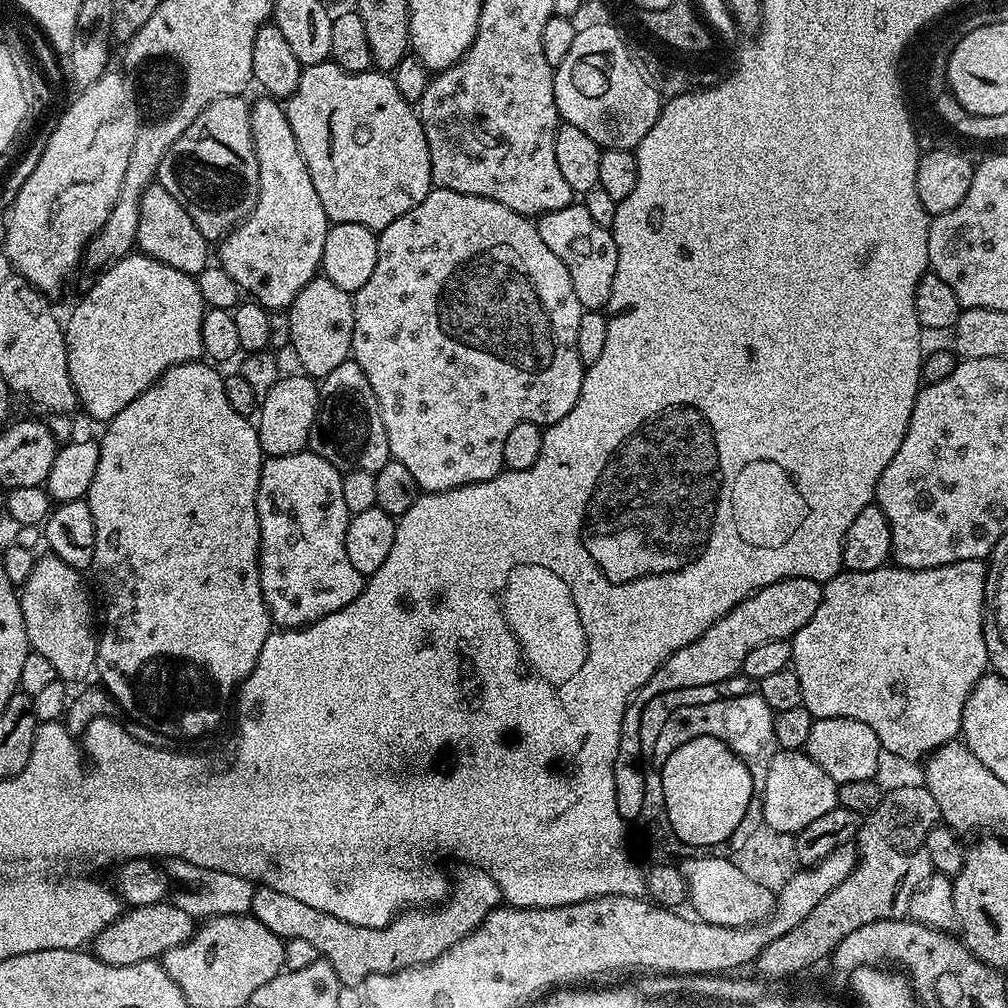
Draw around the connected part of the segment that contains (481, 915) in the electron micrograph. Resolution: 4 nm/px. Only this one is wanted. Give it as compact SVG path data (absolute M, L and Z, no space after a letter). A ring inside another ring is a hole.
M460 862L450 872L450 895L446 902L425 910L413 906L401 911L384 928L367 928L342 922L334 914L314 910L290 894L275 892L272 888L257 887L253 894L251 915L255 916L266 930L287 942L294 938L306 938L320 951L321 957L334 966L341 985L363 985L364 979L372 974L400 972L417 964L429 964L436 960L450 946L466 938L495 910L501 907L502 897L498 882L490 878L486 870L477 864Z

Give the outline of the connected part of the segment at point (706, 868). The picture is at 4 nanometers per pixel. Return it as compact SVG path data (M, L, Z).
M692 854L681 859L678 867L688 887L687 903L692 904L693 910L696 911L693 913L708 924L746 928L749 924L767 920L776 906L773 889L743 875L739 866L726 856Z

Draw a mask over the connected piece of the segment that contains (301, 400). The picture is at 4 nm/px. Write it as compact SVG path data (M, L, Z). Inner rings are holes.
M307 374L299 375L281 375L279 382L270 390L270 394L266 394L259 401L258 417L260 416L260 420L257 419L255 425L265 457L298 454L308 448L308 440L312 437L312 427L316 421L316 411L320 405L320 390L317 381L313 377Z

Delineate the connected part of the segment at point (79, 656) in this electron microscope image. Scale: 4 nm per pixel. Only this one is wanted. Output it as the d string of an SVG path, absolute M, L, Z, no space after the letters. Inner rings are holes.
M44 554L18 592L29 649L51 662L57 677L65 682L84 680L96 670L98 616L92 613L92 596L80 576L81 569L62 562L62 558Z

